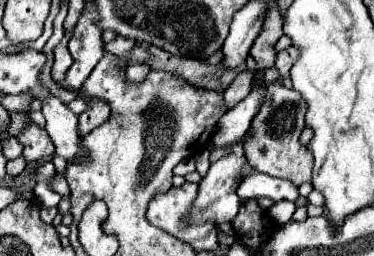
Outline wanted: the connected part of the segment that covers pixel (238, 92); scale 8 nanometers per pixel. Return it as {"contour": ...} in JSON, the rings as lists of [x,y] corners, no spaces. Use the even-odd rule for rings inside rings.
{"contour":[[[248,68],[235,78],[229,88],[225,90],[225,104],[227,104],[227,108],[233,108],[235,104],[238,104],[248,95],[251,90],[252,81],[253,74]]]}

